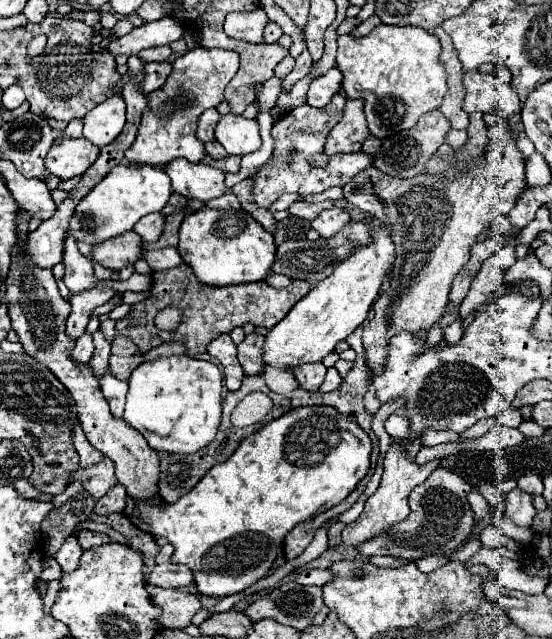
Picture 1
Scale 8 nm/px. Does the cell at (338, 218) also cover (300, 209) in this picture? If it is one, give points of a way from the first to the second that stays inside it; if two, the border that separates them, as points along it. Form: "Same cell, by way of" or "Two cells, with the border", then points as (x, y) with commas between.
Two cells, with the border (311, 222), (314, 219), (316, 219), (316, 217), (318, 217), (320, 213), (323, 213), (325, 210), (333, 209), (335, 206)

